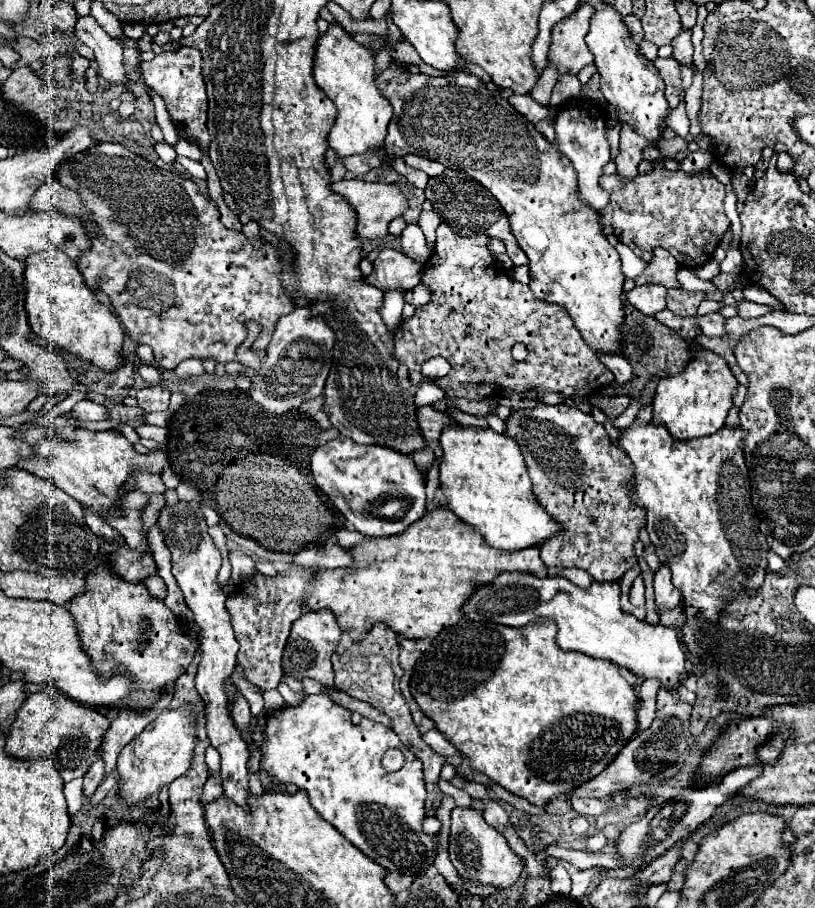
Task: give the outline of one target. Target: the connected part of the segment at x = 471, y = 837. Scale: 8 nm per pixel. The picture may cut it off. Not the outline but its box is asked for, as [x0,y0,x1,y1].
[449,808,523,888]

